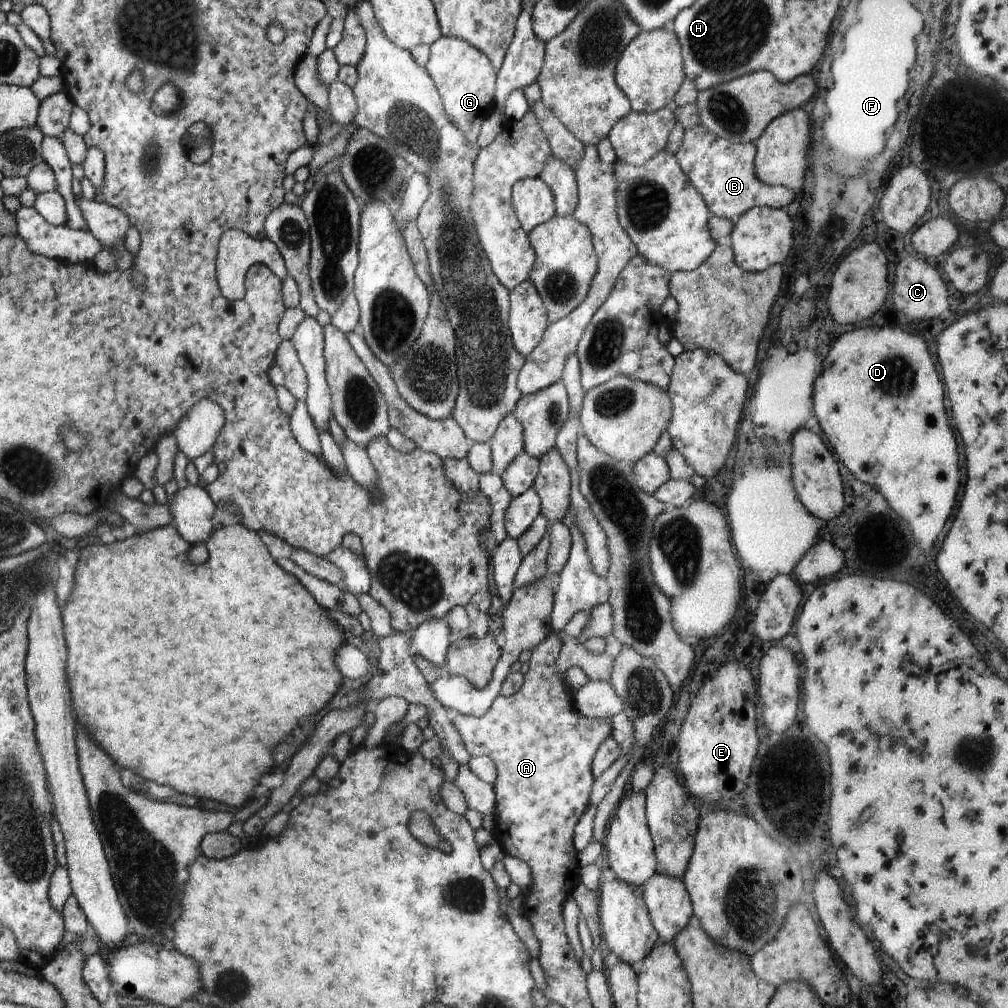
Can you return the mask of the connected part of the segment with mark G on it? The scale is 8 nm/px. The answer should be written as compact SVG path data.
M441 36L429 46L429 59L426 72L434 81L446 114L464 133L469 143L476 143L481 124L494 112L498 97L495 92L497 72L489 58L465 40Z

